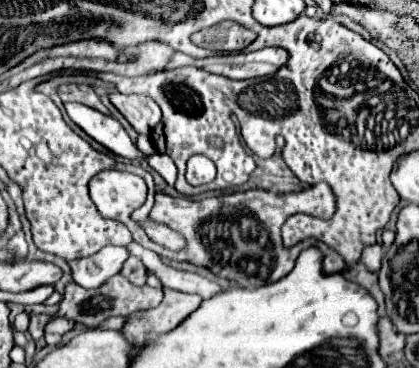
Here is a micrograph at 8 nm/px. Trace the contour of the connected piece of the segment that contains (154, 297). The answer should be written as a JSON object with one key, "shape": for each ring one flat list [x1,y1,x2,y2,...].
{"shape":[[122,274,112,276,110,280,106,280,100,288,96,290,84,290,82,286,78,286,76,282,68,282,64,288,64,298,60,302,60,308,54,316,62,316,62,318,70,318,78,324,84,324,86,328,98,328,102,322,106,322,112,316,128,316,132,312,138,310,150,310,156,308,162,302,162,288,150,288,150,286,134,286,132,282,128,282]]}

